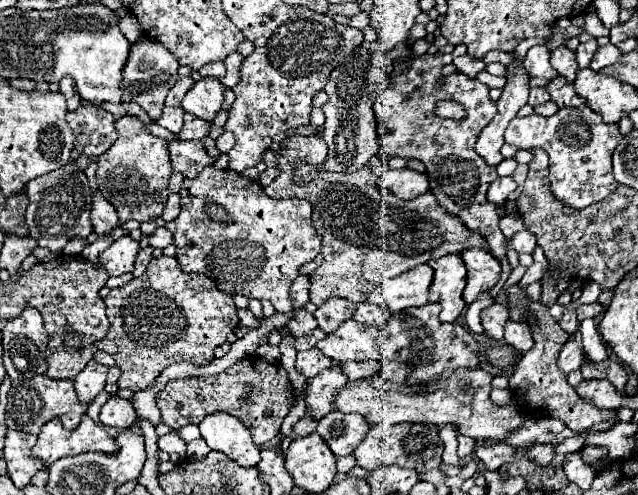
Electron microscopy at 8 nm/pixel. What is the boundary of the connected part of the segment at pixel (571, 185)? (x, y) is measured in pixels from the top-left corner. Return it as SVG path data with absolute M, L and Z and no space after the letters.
M580 106L580 108L572 108L572 110L562 108L550 118L538 116L538 114L530 114L526 118L514 118L506 128L506 144L514 146L518 150L528 150L528 152L540 148L550 156L552 192L560 202L564 202L572 208L586 208L594 202L600 202L618 186L612 176L612 152L620 144L620 140L622 140L622 134L618 132L618 124L602 122L602 118L596 112L592 112L588 106Z

